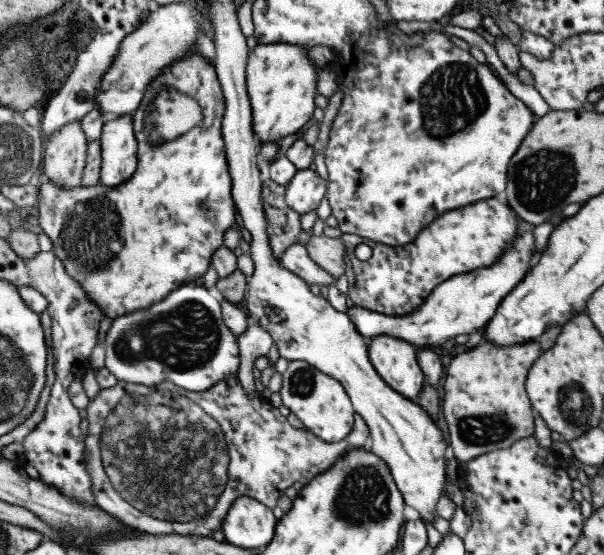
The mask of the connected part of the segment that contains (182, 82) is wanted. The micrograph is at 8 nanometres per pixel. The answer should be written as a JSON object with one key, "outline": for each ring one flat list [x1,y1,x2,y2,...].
{"outline":[[197,50,193,51,188,56,183,56,180,60,172,61,172,64,165,66,160,71,160,75,148,83,148,88,145,89,137,109,131,113,132,129,136,139,137,167,129,179,113,187,96,184,92,187,78,186,71,189,57,188,57,186,51,184,46,179,42,181,36,205,37,225,41,227,42,232,51,240,53,244,51,252,53,255,60,259,65,271,85,290,86,299,89,298,92,304,97,304,97,307,102,311,102,317,107,315,113,321,120,315,148,308,151,304,161,301,172,289,193,283,200,274,206,272,212,253,222,245,223,234,233,225,236,212,236,207,231,197,231,179,220,132,224,107,224,97,222,96,220,83,215,75,214,65,207,58,201,56]]}

